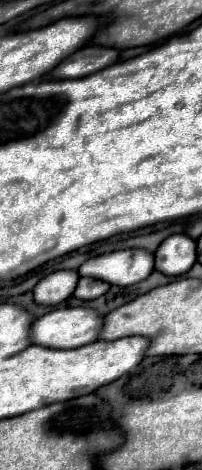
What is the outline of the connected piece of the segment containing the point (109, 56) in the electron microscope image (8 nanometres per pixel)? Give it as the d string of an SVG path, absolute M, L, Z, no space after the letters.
M88 45L82 47L80 51L76 51L76 55L64 59L60 63L60 67L56 67L52 71L52 75L56 79L80 79L80 77L88 77L96 71L102 71L110 65L114 65L118 61L118 49L114 47L96 47L96 45Z

